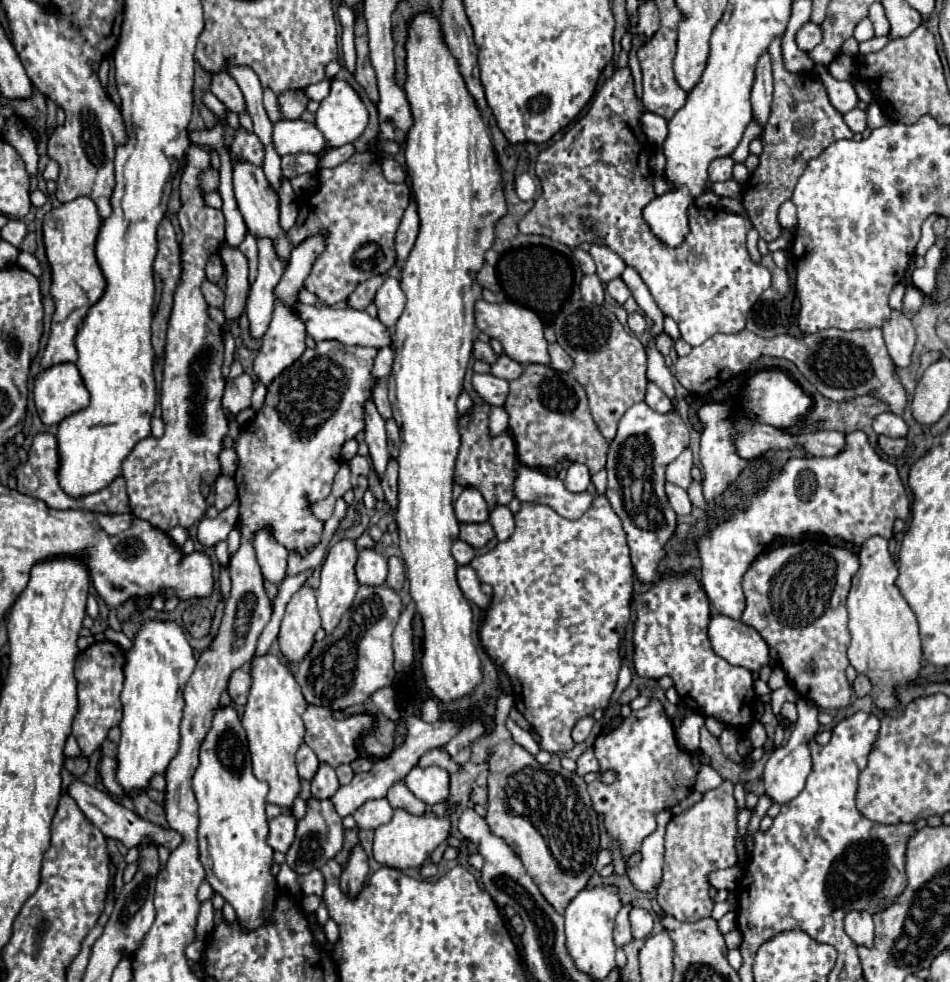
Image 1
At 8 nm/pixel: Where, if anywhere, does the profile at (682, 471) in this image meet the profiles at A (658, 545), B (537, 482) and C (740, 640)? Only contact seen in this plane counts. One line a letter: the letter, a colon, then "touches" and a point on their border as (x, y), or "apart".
A: touches (672, 462)
B: apart
C: apart

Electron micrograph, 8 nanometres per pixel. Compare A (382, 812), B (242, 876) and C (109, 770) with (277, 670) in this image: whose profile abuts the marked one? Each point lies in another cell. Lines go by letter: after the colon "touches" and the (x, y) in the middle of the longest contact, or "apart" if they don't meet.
A: apart
B: touches (251, 763)
C: apart

